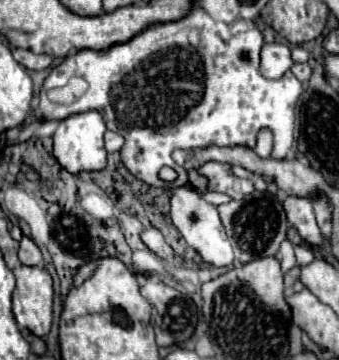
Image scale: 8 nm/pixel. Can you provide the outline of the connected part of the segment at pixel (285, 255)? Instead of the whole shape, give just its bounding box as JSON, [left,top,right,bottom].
[277,239,297,273]

